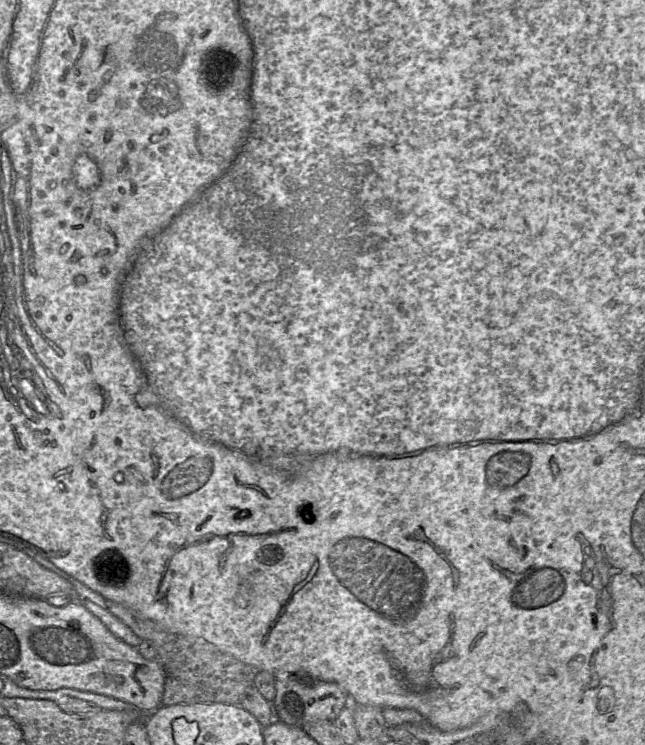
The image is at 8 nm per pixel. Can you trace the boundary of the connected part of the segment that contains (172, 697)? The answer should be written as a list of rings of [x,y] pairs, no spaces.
[[[106,600],[106,606],[111,614],[127,625],[140,639],[153,644],[156,660],[165,673],[161,700],[163,706],[196,703],[239,705],[246,690],[254,684],[255,669],[221,652],[204,639],[171,633],[120,603]]]

